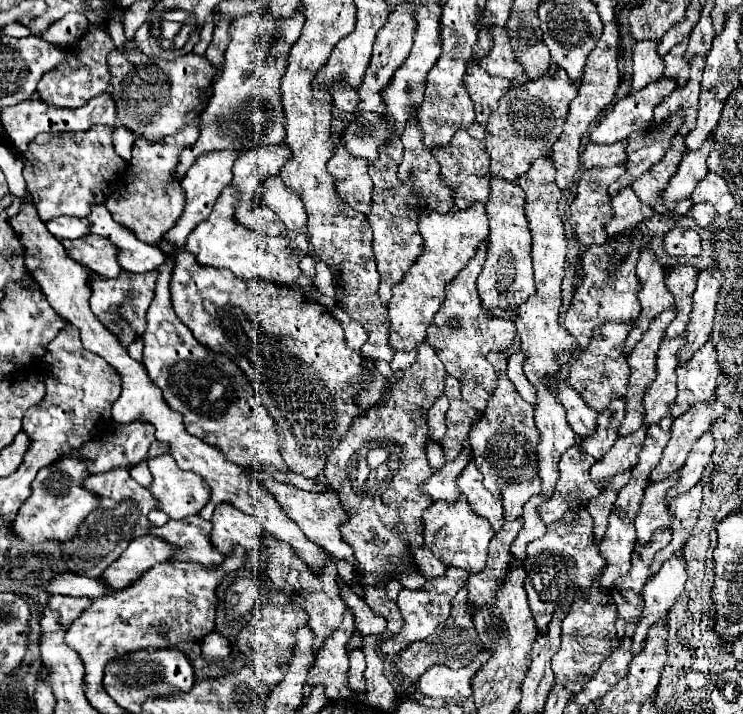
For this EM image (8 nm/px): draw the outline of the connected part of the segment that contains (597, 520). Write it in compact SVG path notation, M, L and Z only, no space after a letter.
M622 472L618 476L614 476L614 480L604 488L602 494L598 494L594 500L588 502L588 512L592 514L594 518L594 538L596 538L596 544L602 540L606 528L608 528L608 516L614 508L614 500L618 496L618 488L626 486L626 480L630 480L630 472Z

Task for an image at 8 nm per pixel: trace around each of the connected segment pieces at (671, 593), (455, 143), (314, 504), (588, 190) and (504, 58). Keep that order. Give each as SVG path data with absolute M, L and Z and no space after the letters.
M678 550L670 560L662 564L656 576L652 576L642 588L642 598L646 602L644 620L662 620L664 614L672 608L686 582L686 560L684 552Z
M466 130L454 134L452 142L446 148L432 150L434 158L440 162L442 180L454 190L454 204L458 210L466 210L472 204L486 204L490 196L490 156L486 156L484 142L474 140Z
M250 470L248 472L252 478L258 478L258 480L264 480L266 484L266 490L270 494L274 494L274 498L280 502L282 510L300 526L300 530L310 538L314 540L318 546L322 546L332 558L336 560L346 560L354 566L354 554L352 554L352 548L342 540L342 534L340 534L340 524L346 522L346 510L342 508L338 496L334 492L324 492L324 494L312 494L312 492L304 492L304 490L298 490L294 486L284 486L284 484L278 484L272 480L270 474L264 474L260 470Z
M594 166L588 168L578 182L578 194L572 202L572 226L576 230L578 240L584 246L592 246L592 244L604 244L608 240L606 234L606 224L612 218L612 208L610 208L610 196L608 196L608 186L618 180L622 174L626 172L626 166L610 166L610 168L602 168L602 166Z
M490 26L490 32L494 34L494 48L490 50L490 54L486 58L480 60L480 66L490 76L502 76L502 78L514 80L518 84L530 82L522 64L518 64L518 58L514 56L508 32L498 26Z

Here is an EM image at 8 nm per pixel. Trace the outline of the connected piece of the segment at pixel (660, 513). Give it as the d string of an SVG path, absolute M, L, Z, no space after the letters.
M680 470L674 476L668 476L666 480L660 480L658 484L648 484L644 492L642 506L634 518L636 532L638 532L638 542L636 544L646 544L654 530L666 528L672 524L672 512L666 504L666 490L672 488L678 480Z

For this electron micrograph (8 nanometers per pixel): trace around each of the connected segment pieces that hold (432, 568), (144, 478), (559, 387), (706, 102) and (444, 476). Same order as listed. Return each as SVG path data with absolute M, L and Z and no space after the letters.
M426 546L418 548L418 552L414 554L414 560L416 560L416 566L418 566L418 570L422 572L422 576L426 580L442 576L446 572L446 566Z
M148 459L142 461L140 464L135 466L134 468L131 468L130 475L131 477L141 484L144 487L148 487L152 482L152 475L150 471L148 471L148 465L147 465Z
M558 378L558 384L554 384L554 390L568 412L568 424L572 426L572 430L580 438L592 436L592 432L596 432L598 414L574 392L574 388L566 384L564 378Z
M702 92L700 94L700 110L696 118L696 128L690 130L686 136L686 146L688 148L700 148L702 142L714 132L718 118L722 114L724 100L718 100L712 92Z
M464 448L460 456L452 462L446 462L444 468L434 470L434 474L428 478L426 484L422 484L422 492L430 494L434 500L444 500L444 502L456 502L460 496L458 488L458 476L470 462L470 450Z

